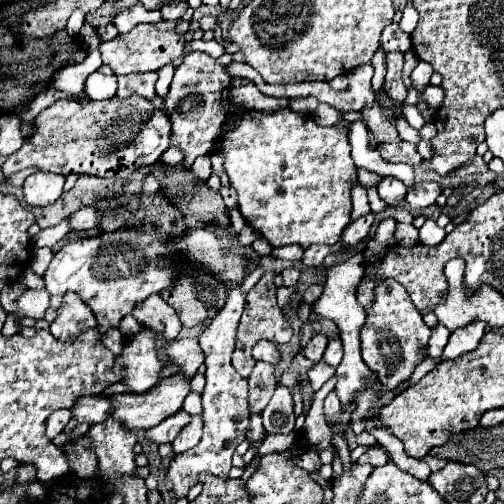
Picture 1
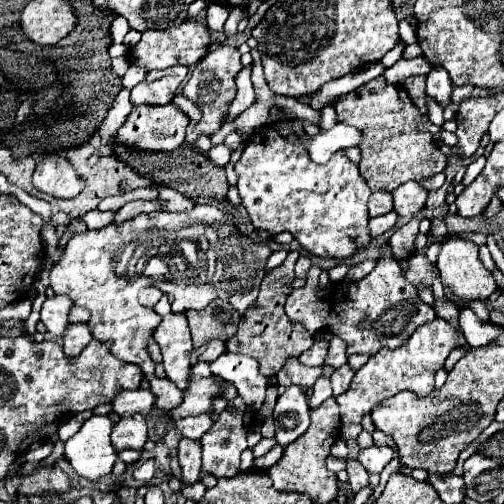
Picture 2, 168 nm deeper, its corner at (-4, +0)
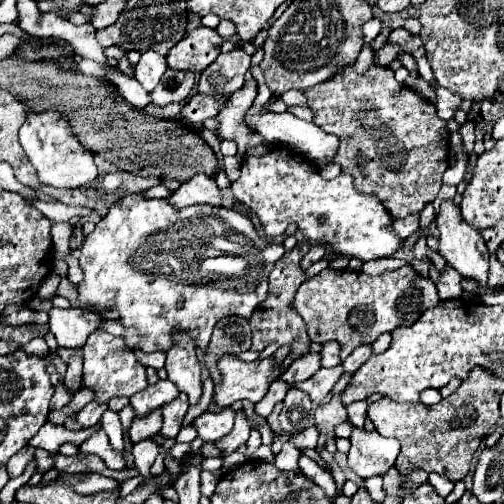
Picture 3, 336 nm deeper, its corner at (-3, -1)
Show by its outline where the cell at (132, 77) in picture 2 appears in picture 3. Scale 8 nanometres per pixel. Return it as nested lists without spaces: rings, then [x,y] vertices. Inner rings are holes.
[[[148,50],[148,52],[142,54],[142,58],[140,58],[138,66],[136,66],[134,78],[136,78],[148,92],[152,92],[152,90],[158,86],[158,82],[160,82],[160,78],[164,76],[166,70],[168,70],[166,58],[160,56],[160,54],[156,54],[154,50]]]

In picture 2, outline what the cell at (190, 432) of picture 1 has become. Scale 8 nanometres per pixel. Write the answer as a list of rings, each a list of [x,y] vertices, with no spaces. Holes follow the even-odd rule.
[[[181,439],[179,449],[177,449],[177,459],[183,471],[185,483],[195,483],[199,481],[199,471],[201,471],[201,441],[195,439]]]

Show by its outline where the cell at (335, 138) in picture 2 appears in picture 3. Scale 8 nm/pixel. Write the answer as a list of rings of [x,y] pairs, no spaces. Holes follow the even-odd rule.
[[[256,65],[251,67],[250,70],[258,82],[258,96],[256,96],[254,104],[250,106],[250,110],[244,114],[242,122],[244,122],[250,130],[262,134],[270,144],[274,144],[274,146],[278,146],[278,148],[290,148],[292,152],[302,154],[304,158],[308,158],[308,160],[314,162],[316,166],[324,166],[324,164],[328,164],[328,162],[332,160],[332,152],[336,152],[336,144],[338,144],[336,136],[328,136],[326,132],[322,132],[322,128],[316,128],[316,124],[312,124],[312,122],[304,122],[304,120],[296,118],[296,116],[290,114],[290,112],[284,112],[284,114],[264,112],[264,104],[272,98],[272,92],[268,90],[260,66]]]

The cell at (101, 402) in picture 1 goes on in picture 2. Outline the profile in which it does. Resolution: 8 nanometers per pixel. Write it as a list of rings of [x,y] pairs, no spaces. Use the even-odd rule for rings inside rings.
[[[135,389],[135,391],[119,391],[111,405],[113,405],[113,411],[119,415],[119,417],[131,417],[135,413],[139,415],[149,415],[151,409],[153,409],[153,403],[155,403],[155,395],[147,389]]]

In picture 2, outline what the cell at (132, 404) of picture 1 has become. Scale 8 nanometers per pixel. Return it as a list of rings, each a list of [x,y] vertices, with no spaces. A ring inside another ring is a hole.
[[[197,363],[189,371],[189,385],[183,389],[183,401],[169,411],[169,419],[177,421],[187,415],[201,415],[209,413],[211,399],[219,397],[219,387],[213,381],[209,371],[209,363]]]

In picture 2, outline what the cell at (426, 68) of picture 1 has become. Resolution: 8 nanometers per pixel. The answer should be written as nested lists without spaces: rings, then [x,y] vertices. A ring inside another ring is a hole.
[[[425,97],[425,107],[427,107],[427,117],[429,117],[429,121],[431,123],[435,123],[435,125],[443,125],[443,107],[441,107],[441,103],[437,103],[433,97]]]

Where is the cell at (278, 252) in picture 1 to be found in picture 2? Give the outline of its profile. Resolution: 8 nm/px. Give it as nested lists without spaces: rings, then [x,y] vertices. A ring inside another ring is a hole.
[[[385,243],[381,247],[381,257],[377,259],[375,269],[361,281],[351,285],[331,283],[327,289],[319,287],[317,265],[311,265],[305,285],[293,289],[285,303],[285,313],[293,323],[301,323],[311,333],[319,329],[329,329],[347,343],[347,353],[367,353],[375,355],[379,349],[401,347],[417,327],[435,319],[435,309],[425,305],[417,289],[411,283],[405,283],[401,267],[391,253],[391,247]],[[333,295],[333,301],[331,301]],[[349,297],[349,303],[347,303]]]

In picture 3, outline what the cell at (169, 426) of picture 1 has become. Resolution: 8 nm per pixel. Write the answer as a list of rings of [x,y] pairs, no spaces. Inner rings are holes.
[[[224,408],[222,412],[204,412],[194,420],[198,436],[204,442],[216,442],[232,432],[236,412],[232,408]]]

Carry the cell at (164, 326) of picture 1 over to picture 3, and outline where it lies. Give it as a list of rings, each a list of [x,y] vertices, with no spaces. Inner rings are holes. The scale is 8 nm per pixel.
[[[178,332],[174,336],[174,346],[168,350],[166,358],[168,380],[174,382],[180,392],[188,394],[190,404],[198,404],[202,396],[202,378],[200,362],[196,358],[196,344],[188,332]]]

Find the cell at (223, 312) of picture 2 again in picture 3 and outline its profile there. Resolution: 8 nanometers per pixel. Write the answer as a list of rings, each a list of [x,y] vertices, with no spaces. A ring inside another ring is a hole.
[[[228,316],[228,318],[220,320],[220,324],[216,324],[210,348],[204,354],[214,382],[222,382],[222,374],[218,370],[218,360],[226,354],[236,356],[240,352],[246,352],[246,350],[250,350],[250,344],[252,344],[252,330],[250,330],[248,320],[244,320],[240,316]]]

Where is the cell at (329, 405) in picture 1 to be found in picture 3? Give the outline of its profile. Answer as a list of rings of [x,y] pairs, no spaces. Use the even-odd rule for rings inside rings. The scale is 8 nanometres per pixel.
[[[362,344],[360,348],[356,348],[356,350],[342,362],[344,372],[346,372],[346,374],[356,372],[356,370],[358,370],[370,356],[372,356],[372,346],[370,346],[370,344]]]

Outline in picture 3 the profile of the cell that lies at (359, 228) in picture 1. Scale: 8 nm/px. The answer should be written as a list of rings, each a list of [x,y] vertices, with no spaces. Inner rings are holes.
[[[410,214],[404,220],[394,220],[394,232],[400,234],[402,238],[412,236],[420,228],[420,214]]]

